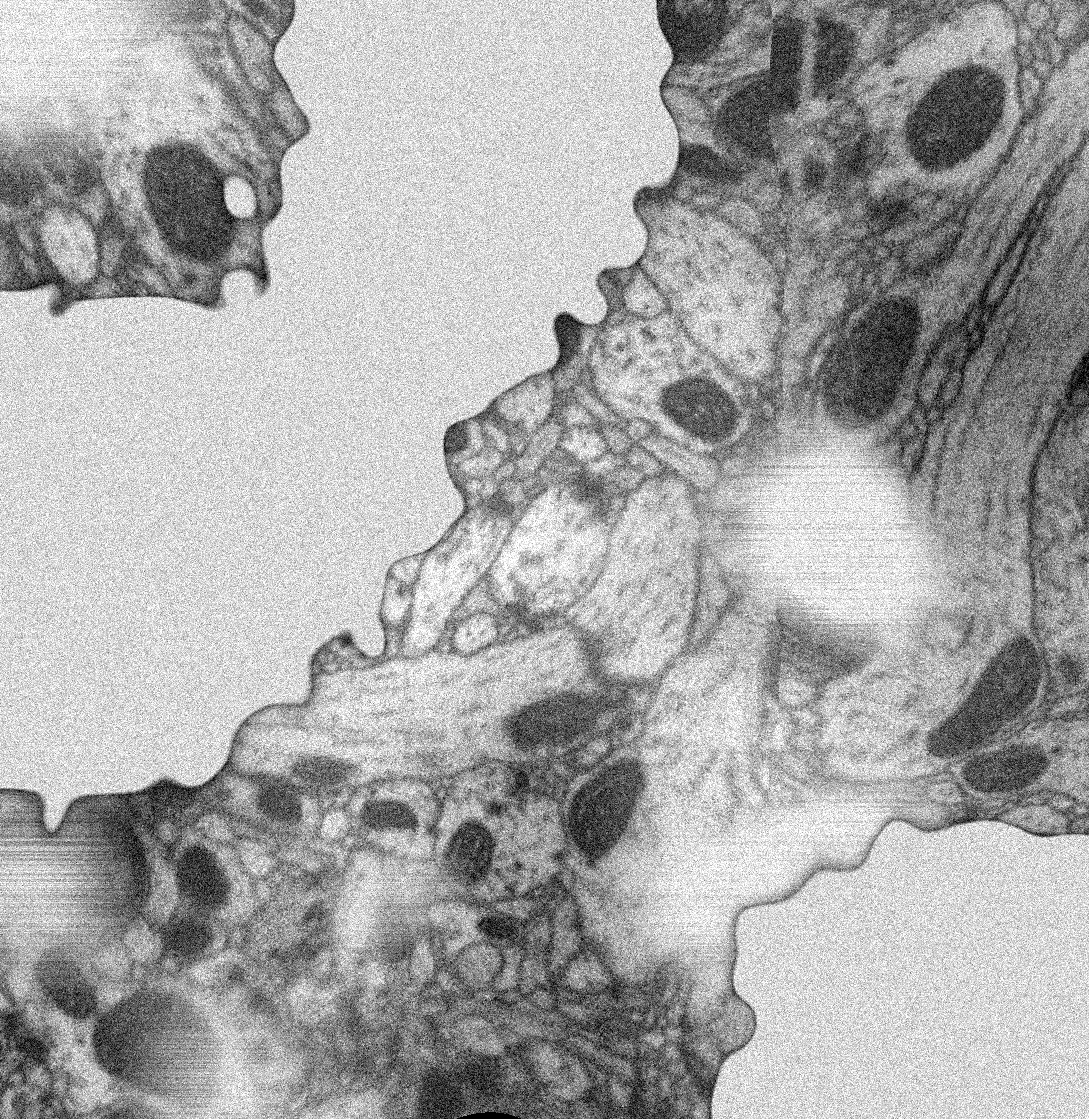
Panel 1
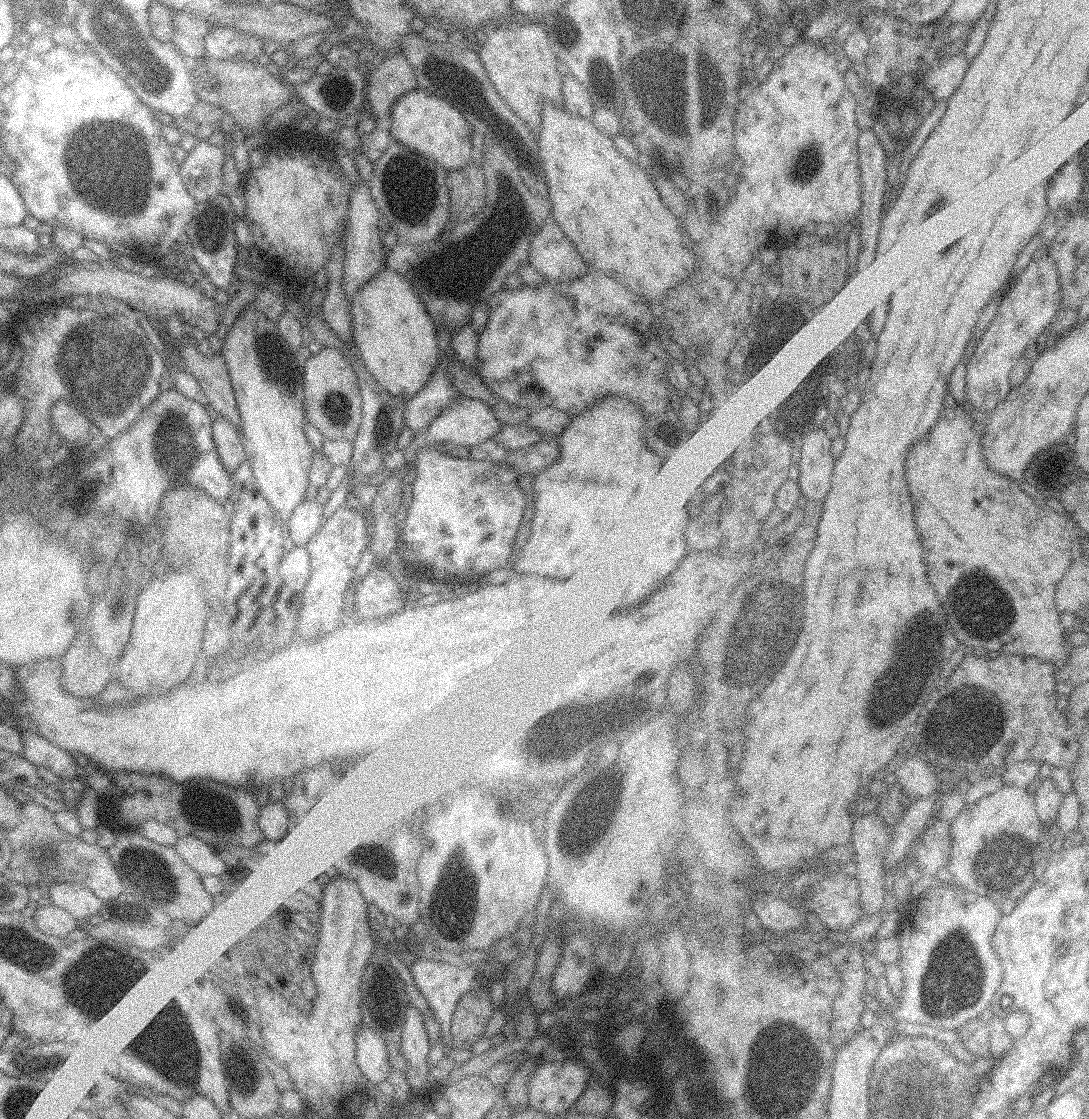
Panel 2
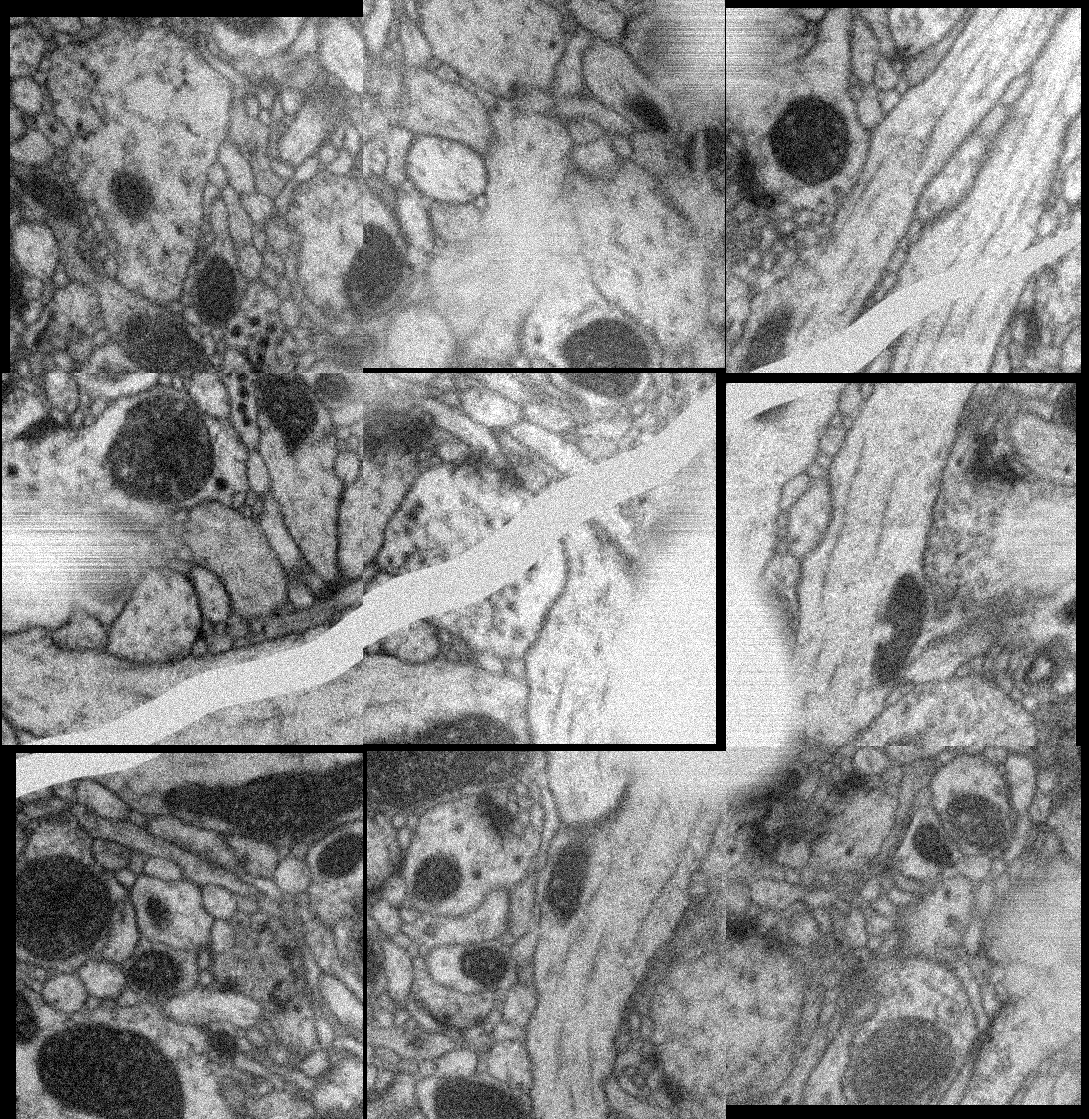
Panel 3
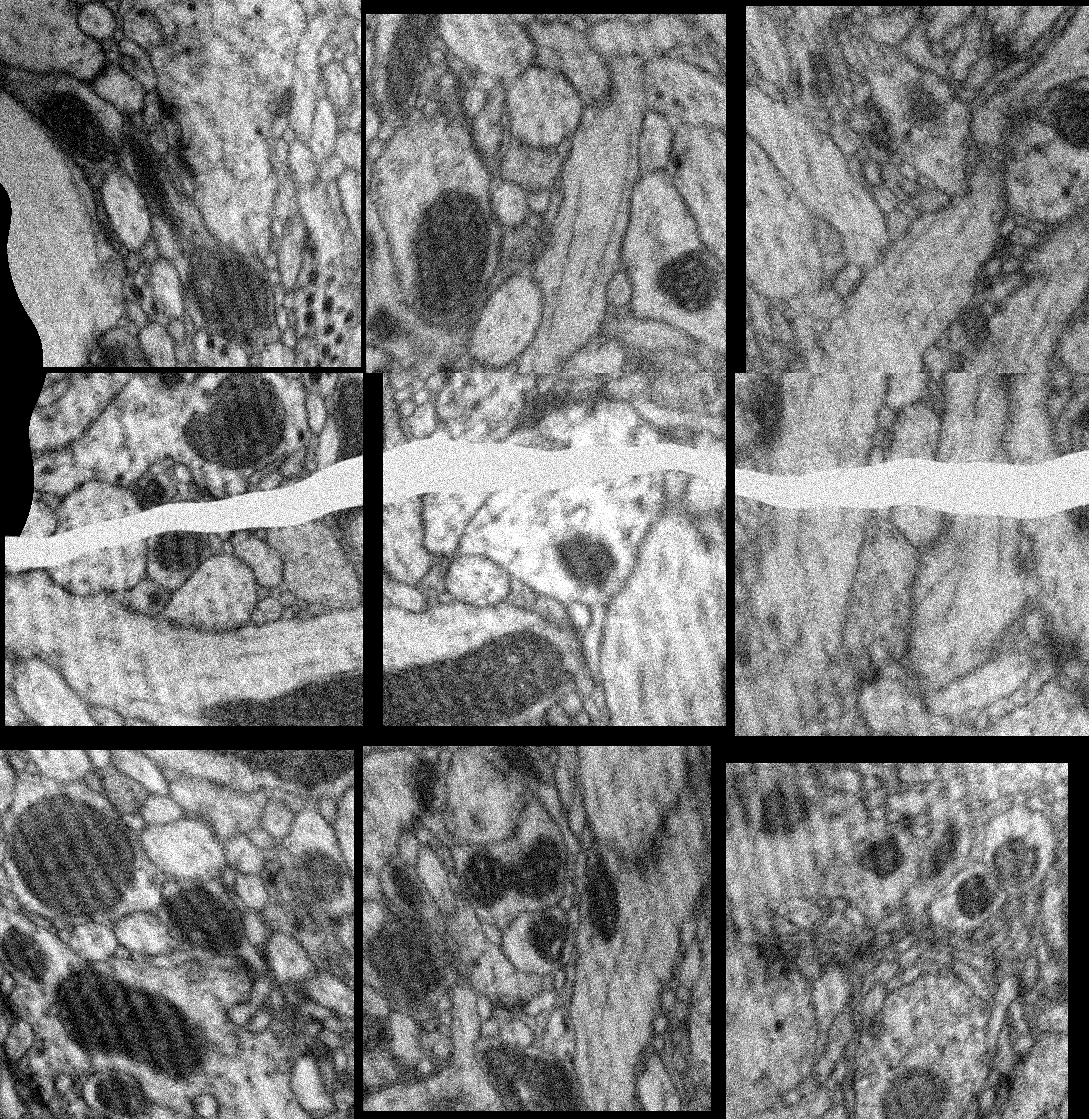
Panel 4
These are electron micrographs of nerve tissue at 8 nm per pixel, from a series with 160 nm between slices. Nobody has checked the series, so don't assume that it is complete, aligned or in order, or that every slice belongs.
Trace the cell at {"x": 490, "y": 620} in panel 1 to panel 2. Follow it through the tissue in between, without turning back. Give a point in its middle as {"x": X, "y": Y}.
{"x": 378, "y": 597}

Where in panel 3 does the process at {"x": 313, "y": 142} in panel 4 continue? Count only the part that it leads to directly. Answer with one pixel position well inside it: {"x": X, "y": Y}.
{"x": 239, "y": 173}

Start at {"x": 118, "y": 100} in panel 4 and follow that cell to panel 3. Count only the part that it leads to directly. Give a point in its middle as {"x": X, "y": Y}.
{"x": 33, "y": 149}

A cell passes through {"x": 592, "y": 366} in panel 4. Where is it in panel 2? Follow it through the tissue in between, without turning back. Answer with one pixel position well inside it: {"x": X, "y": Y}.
{"x": 464, "y": 424}

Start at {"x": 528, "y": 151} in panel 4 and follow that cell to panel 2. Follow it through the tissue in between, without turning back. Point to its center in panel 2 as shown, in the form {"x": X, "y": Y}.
{"x": 467, "y": 192}

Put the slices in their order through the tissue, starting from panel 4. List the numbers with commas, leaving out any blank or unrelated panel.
4, 3, 1, 2

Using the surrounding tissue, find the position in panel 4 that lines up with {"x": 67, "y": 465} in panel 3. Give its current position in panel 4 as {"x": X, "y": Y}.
{"x": 166, "y": 423}

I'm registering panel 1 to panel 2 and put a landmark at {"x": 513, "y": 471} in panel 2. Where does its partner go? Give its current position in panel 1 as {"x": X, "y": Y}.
{"x": 605, "y": 482}

